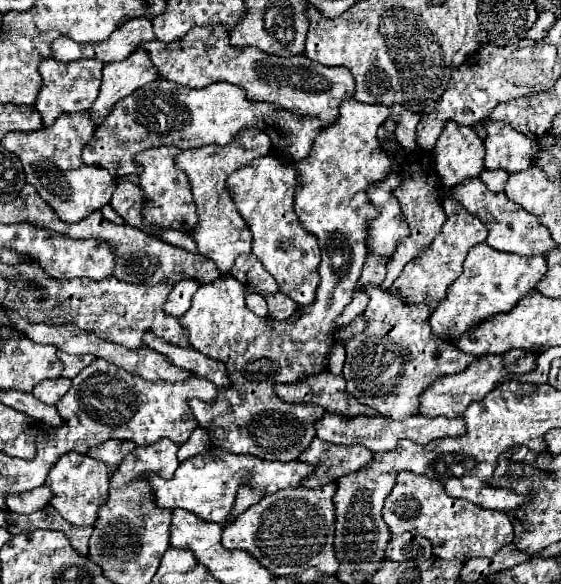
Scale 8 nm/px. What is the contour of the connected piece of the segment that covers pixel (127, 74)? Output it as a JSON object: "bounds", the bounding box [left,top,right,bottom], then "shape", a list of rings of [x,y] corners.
{"bounds":[91,46,159,124],"shape":[[[137,46],[137,50],[123,62],[105,64],[101,78],[101,92],[91,108],[93,120],[101,124],[117,100],[129,96],[131,92],[135,92],[147,82],[153,82],[155,78],[159,78],[159,74],[147,50],[143,50],[141,46]]]}

